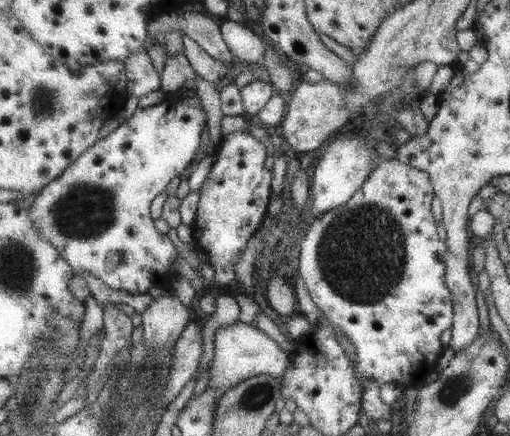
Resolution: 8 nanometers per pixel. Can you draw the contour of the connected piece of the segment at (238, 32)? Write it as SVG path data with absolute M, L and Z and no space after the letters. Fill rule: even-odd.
M219 19L222 33L236 58L247 63L259 63L266 53L265 37L259 36L256 29L247 22L233 22Z

